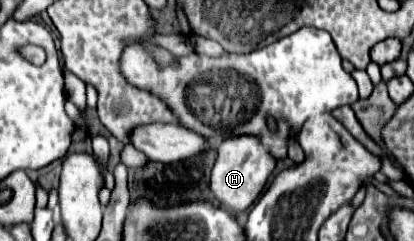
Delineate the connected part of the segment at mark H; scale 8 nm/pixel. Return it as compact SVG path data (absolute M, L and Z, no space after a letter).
M252 135L228 137L218 147L218 159L212 169L210 189L214 197L222 203L222 209L232 213L234 217L240 217L260 195L274 167L276 167L274 155L270 155L270 149L262 143L260 137L252 137Z

